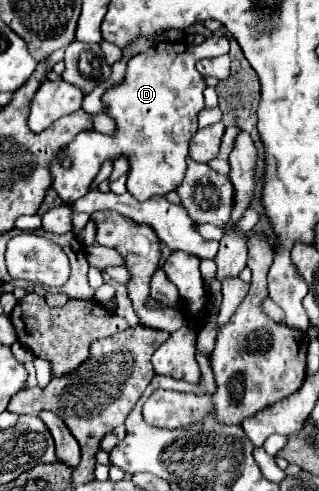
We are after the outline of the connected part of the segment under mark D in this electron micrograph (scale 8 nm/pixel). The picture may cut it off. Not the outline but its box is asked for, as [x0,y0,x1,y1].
[51,36,229,204]

